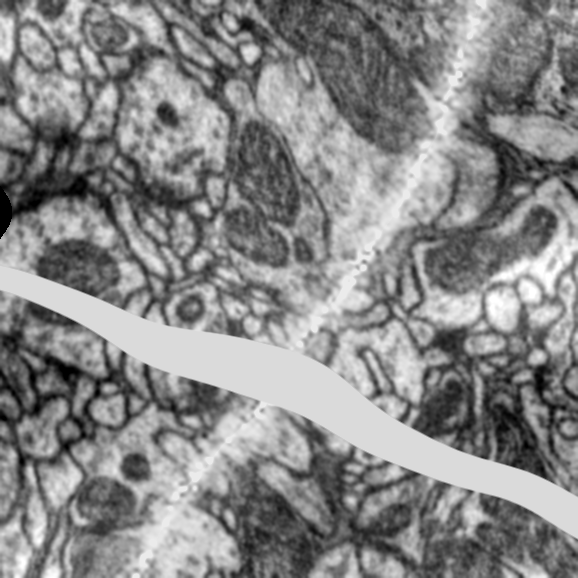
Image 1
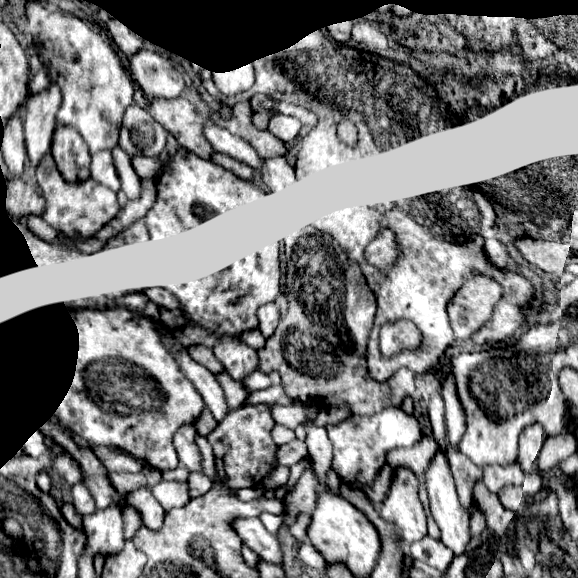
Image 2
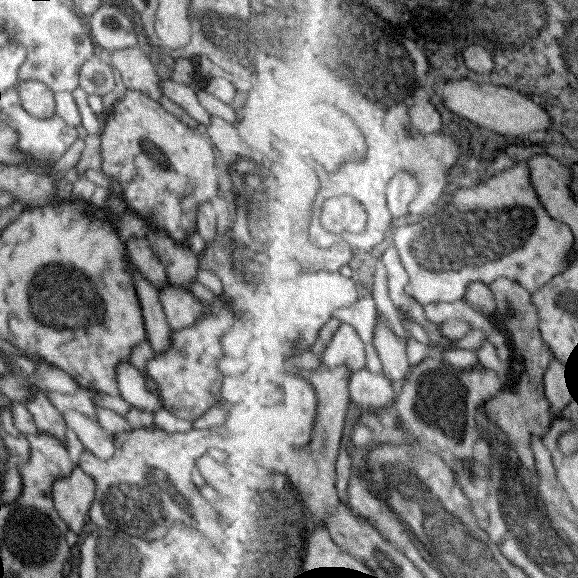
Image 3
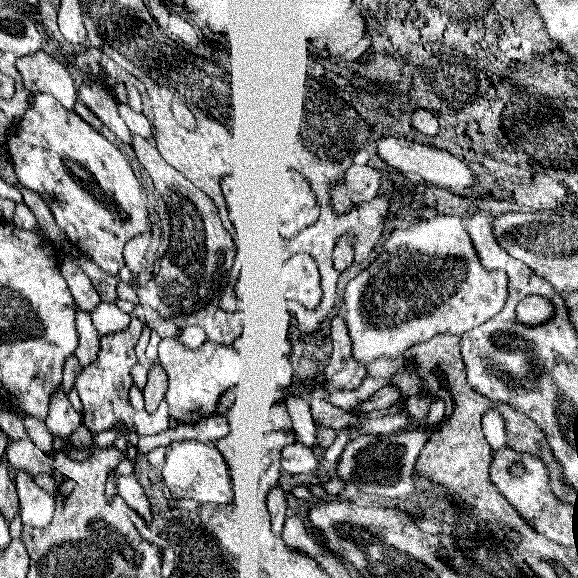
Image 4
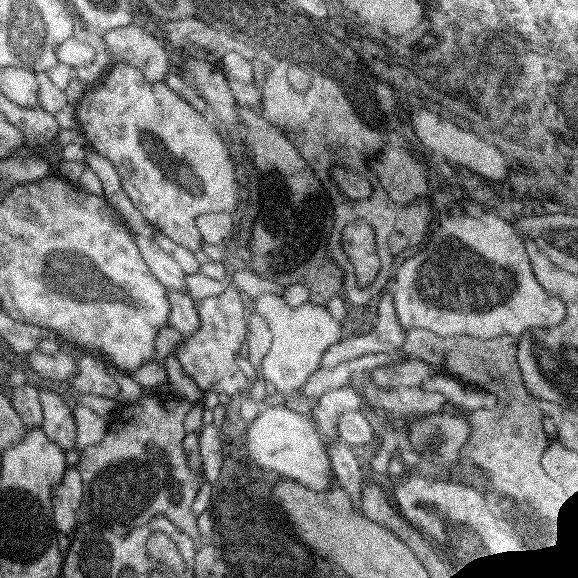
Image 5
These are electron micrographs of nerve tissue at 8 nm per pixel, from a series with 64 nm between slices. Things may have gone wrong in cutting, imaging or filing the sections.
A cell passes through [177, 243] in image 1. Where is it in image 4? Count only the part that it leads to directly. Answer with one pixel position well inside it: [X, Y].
[107, 286]

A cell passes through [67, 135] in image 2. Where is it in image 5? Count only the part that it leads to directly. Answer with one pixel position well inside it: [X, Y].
[22, 86]

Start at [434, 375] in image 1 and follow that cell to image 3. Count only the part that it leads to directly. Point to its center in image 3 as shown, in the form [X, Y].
[414, 329]

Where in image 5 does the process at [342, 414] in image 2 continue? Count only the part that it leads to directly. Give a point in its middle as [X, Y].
[295, 299]

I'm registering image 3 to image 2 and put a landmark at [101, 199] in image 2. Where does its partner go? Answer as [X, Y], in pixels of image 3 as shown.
[64, 128]

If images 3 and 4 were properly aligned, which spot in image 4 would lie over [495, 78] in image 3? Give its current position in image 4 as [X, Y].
[441, 139]

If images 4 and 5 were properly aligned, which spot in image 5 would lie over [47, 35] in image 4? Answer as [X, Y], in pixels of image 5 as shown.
[136, 5]

